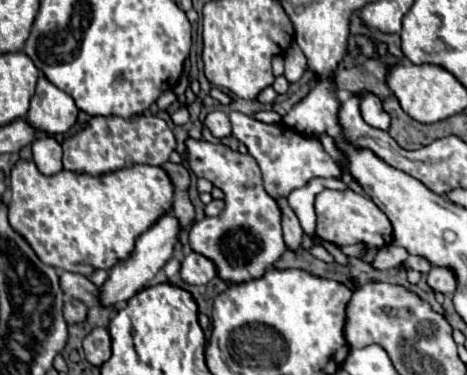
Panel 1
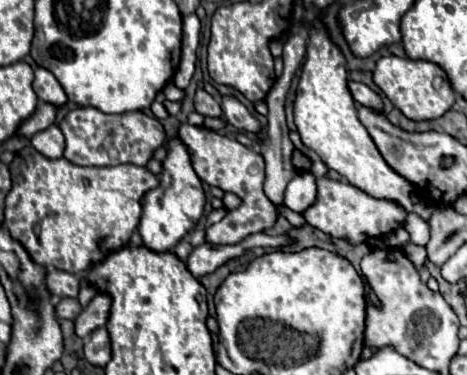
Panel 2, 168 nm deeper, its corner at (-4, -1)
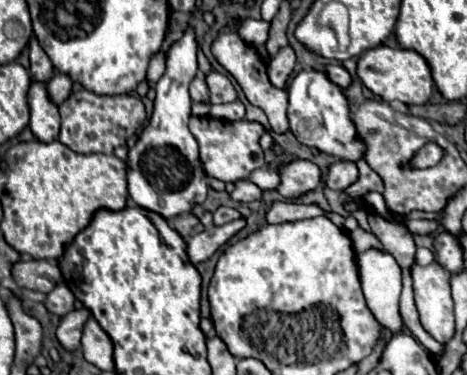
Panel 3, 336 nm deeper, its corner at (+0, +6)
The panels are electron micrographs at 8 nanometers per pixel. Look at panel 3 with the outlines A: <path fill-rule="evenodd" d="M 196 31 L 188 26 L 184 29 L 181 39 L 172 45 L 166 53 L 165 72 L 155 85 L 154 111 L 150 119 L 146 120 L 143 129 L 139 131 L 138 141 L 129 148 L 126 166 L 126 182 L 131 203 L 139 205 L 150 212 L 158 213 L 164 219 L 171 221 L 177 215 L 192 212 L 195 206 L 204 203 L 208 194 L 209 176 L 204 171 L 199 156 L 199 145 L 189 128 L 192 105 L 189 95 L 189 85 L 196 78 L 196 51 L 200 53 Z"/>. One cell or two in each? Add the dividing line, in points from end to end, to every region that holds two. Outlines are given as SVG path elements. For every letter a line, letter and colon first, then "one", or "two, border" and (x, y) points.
A: one

